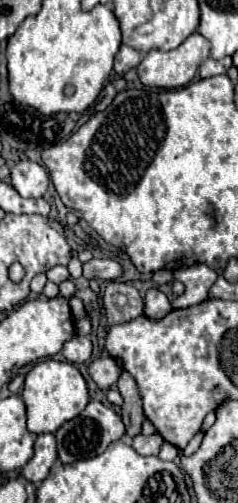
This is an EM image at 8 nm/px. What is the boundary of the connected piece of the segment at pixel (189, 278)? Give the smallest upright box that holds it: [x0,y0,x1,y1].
[172,263,218,309]

